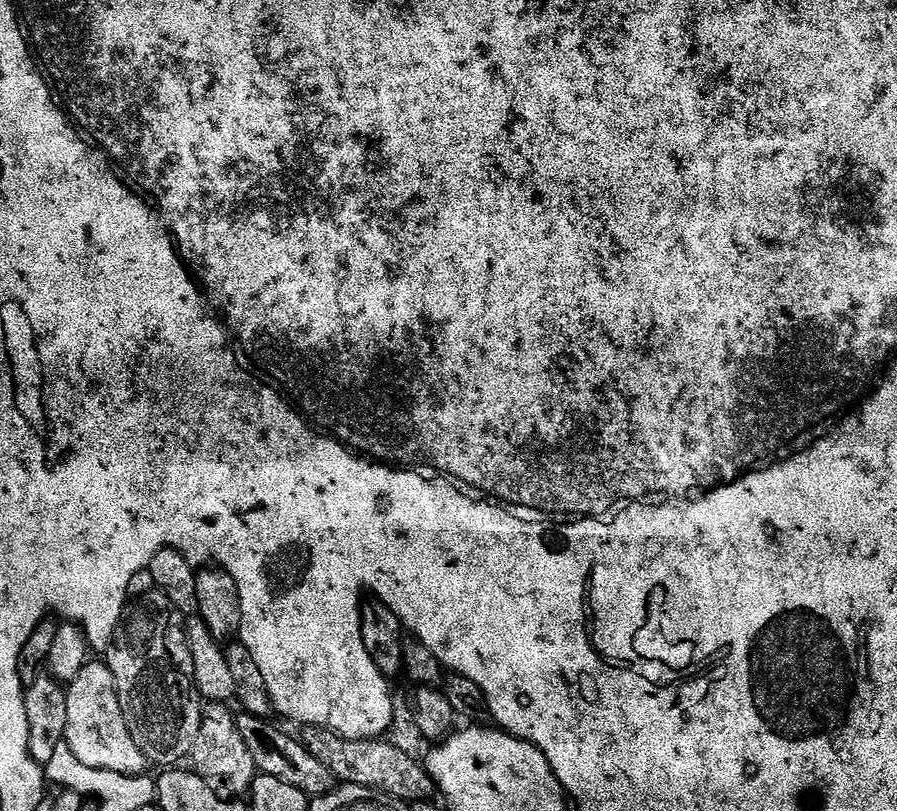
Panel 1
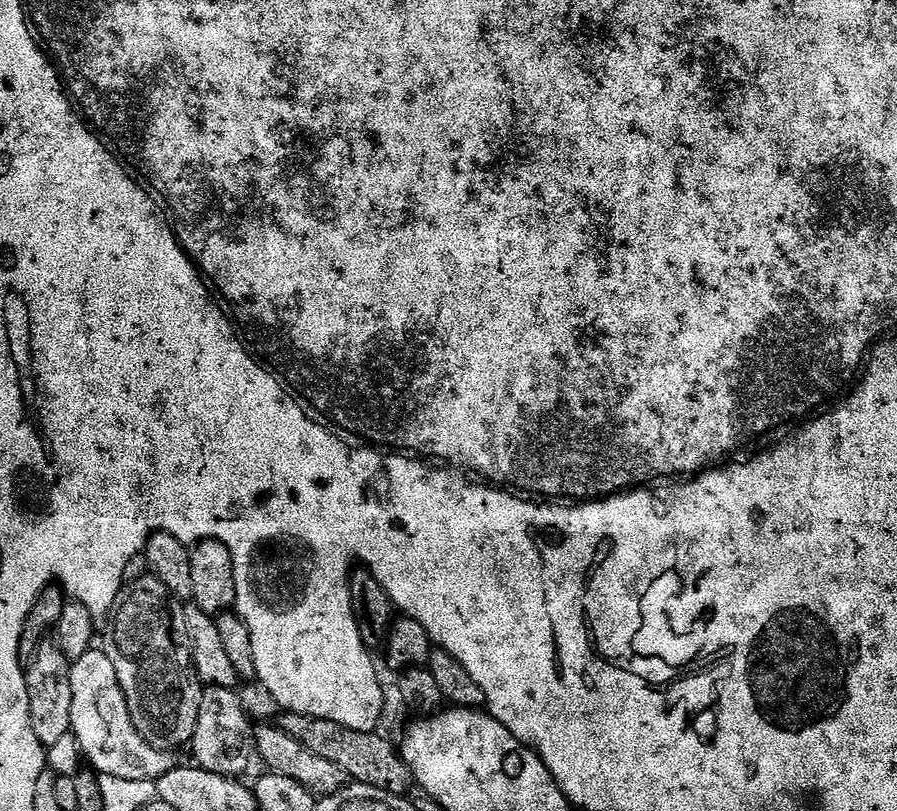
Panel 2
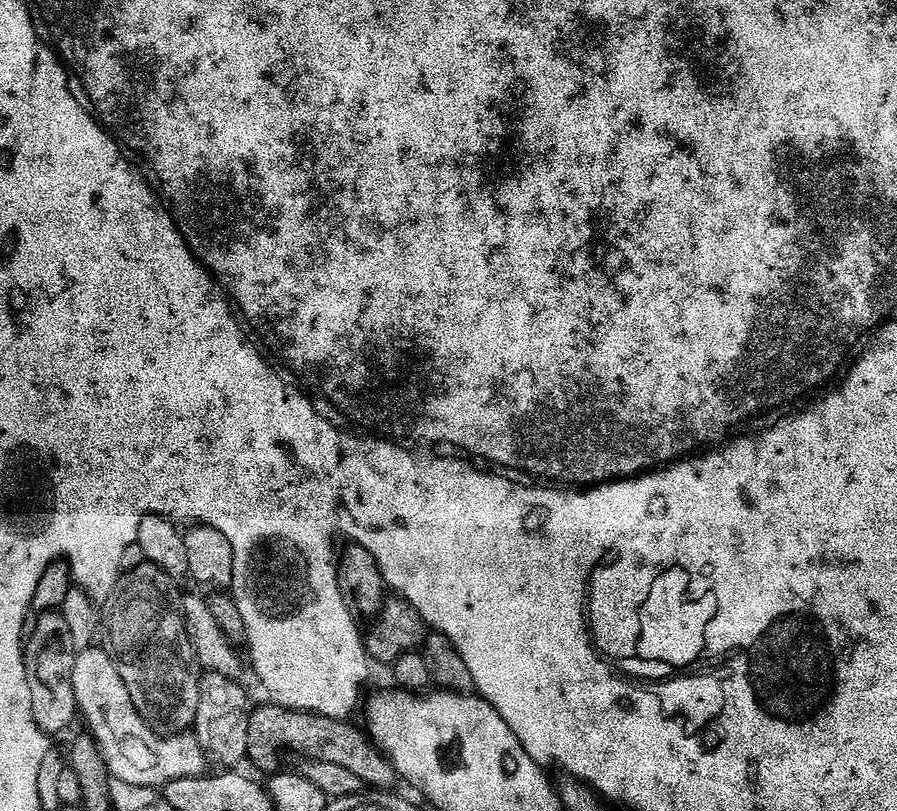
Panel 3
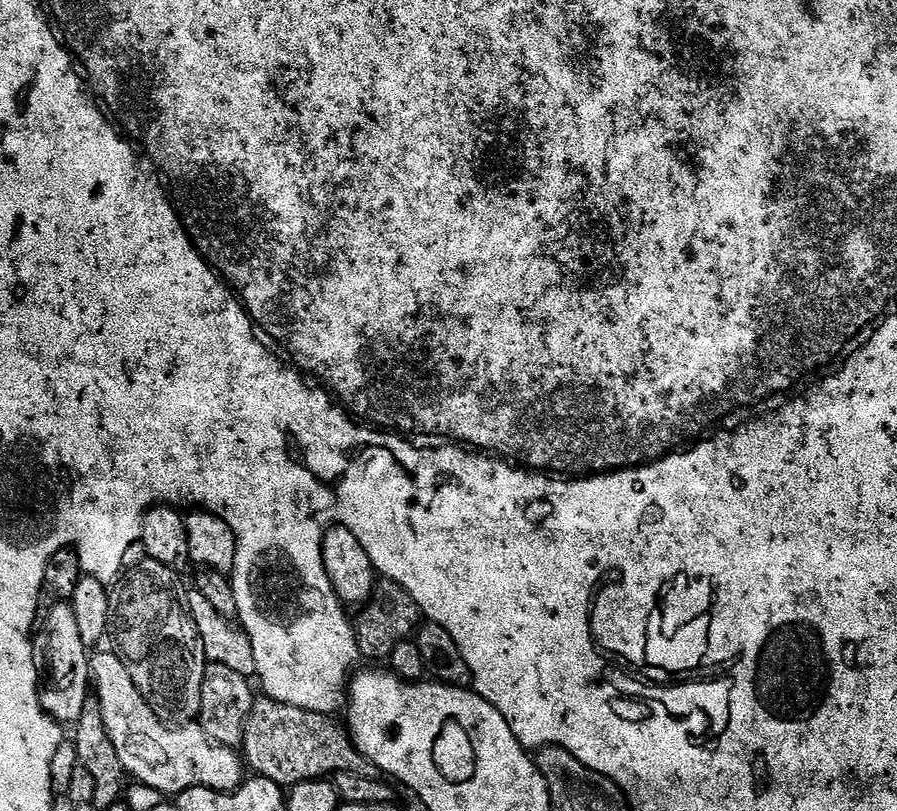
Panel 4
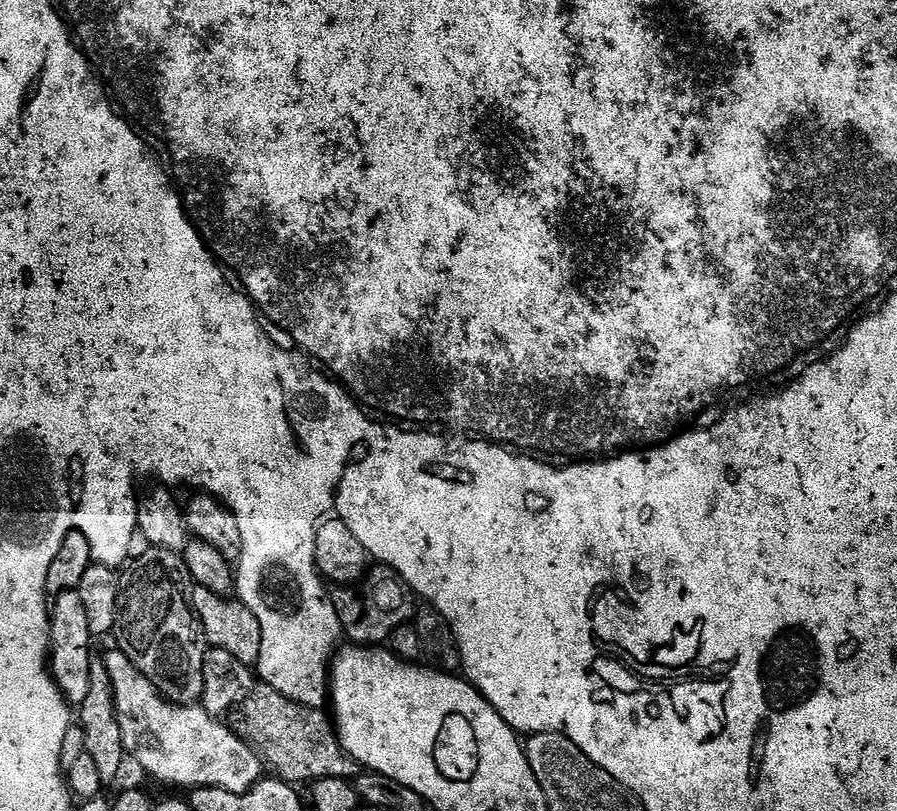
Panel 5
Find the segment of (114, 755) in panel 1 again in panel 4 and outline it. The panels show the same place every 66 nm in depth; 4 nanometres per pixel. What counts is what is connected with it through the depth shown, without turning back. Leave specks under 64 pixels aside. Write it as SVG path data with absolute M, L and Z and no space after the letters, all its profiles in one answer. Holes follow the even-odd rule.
M112 650L100 651L93 651L90 656L94 697L100 704L106 733L118 752L123 771L129 777L132 775L133 781L163 794L179 794L194 786L206 786L219 792L231 792L240 787L246 768L233 749L212 741L199 723L169 726L156 715L146 698L142 698L138 686L134 686L134 678L130 678L130 670L126 670L119 655Z

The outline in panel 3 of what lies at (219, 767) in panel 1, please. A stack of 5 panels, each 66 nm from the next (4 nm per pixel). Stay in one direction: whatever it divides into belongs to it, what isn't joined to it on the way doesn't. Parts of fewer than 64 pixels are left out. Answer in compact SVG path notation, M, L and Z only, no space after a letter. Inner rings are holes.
M204 672L200 678L200 697L198 698L198 714L194 725L197 742L204 747L213 761L216 760L228 770L235 769L236 764L248 760L250 746L250 718L252 712L248 708L248 692L240 680L222 678L222 674Z

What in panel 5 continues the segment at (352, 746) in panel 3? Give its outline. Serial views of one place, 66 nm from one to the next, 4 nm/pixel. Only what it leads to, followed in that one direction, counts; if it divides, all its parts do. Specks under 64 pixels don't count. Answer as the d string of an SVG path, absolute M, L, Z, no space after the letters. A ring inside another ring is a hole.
M260 682L244 699L238 712L244 715L244 728L248 731L247 743L260 757L263 767L272 771L269 773L273 777L293 786L301 786L326 778L351 781L362 771L360 763L350 758L340 745L327 711L290 702L290 698L278 694L278 690L269 684Z

